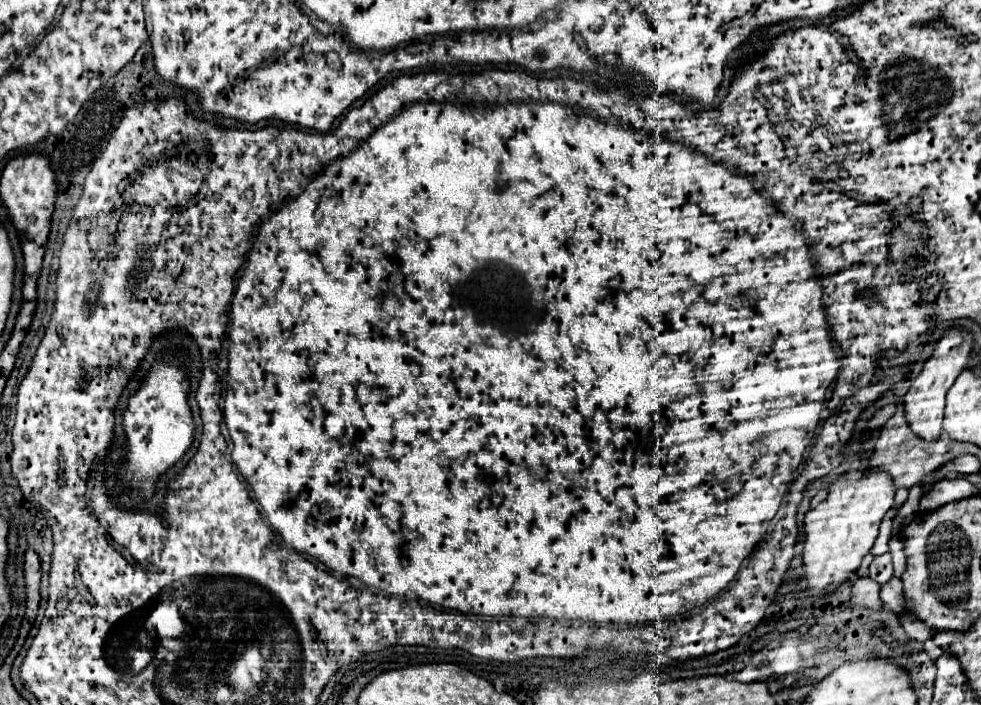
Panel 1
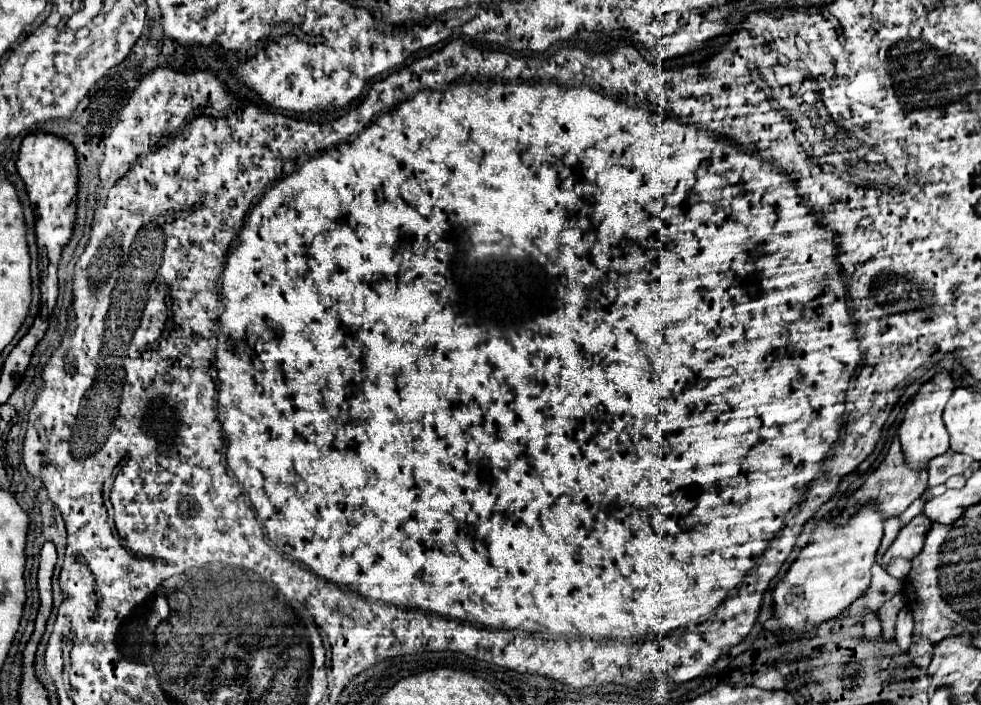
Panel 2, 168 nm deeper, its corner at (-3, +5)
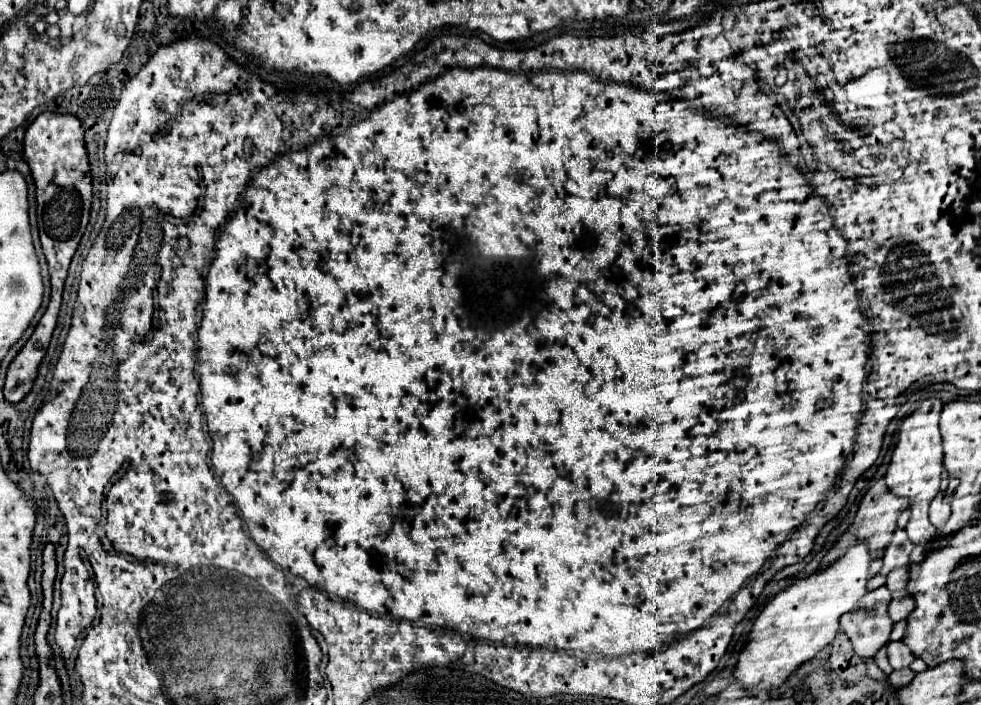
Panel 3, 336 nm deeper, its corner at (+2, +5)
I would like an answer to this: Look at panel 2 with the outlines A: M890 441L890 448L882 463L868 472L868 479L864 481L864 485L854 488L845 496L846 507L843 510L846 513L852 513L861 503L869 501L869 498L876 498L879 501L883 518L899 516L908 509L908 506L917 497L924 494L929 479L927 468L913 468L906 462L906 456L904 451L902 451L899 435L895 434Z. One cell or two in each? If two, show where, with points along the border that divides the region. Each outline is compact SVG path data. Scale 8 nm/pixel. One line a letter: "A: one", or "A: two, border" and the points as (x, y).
A: one

